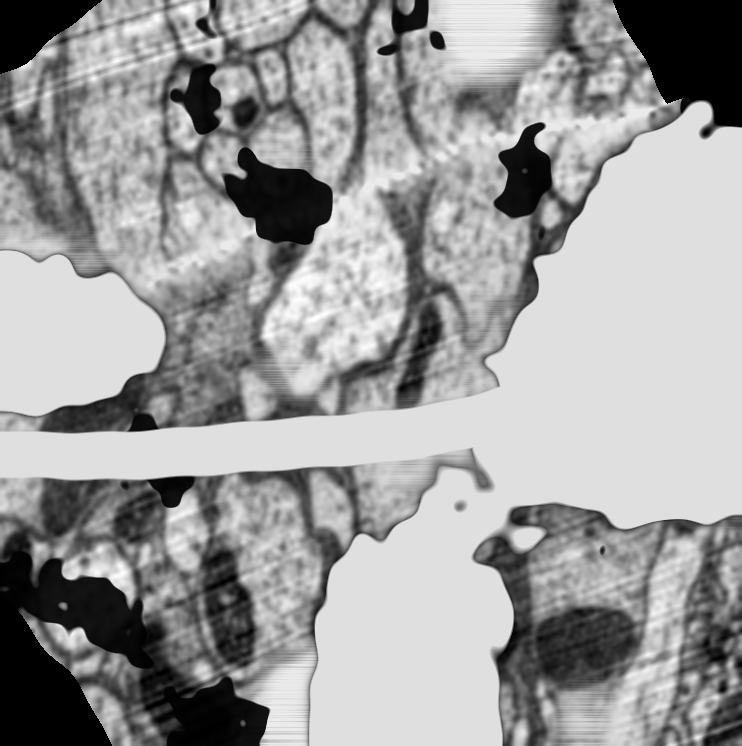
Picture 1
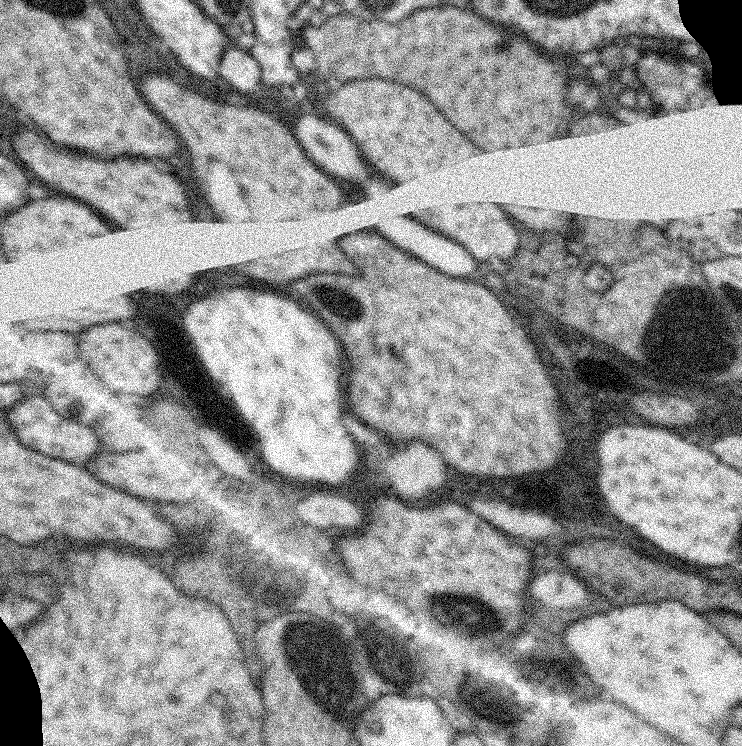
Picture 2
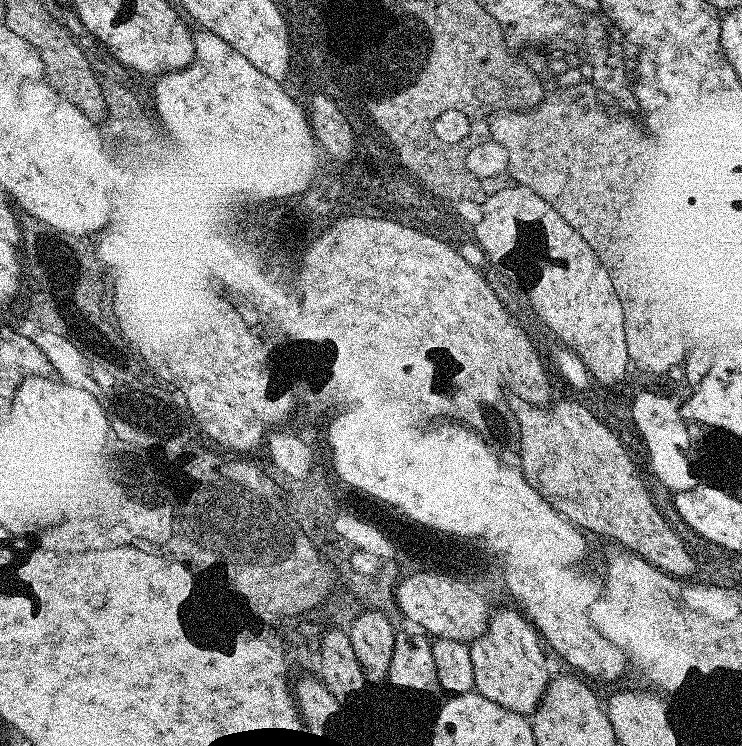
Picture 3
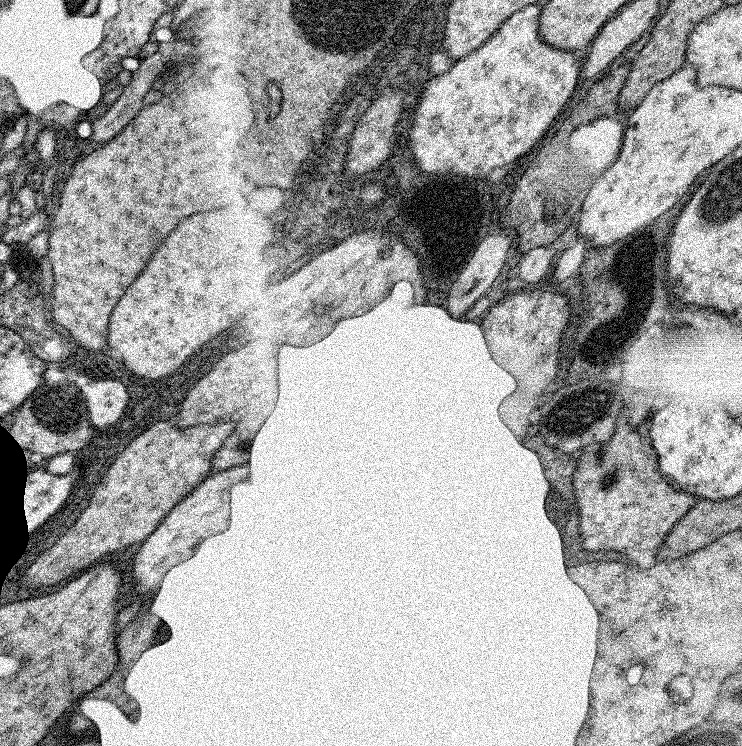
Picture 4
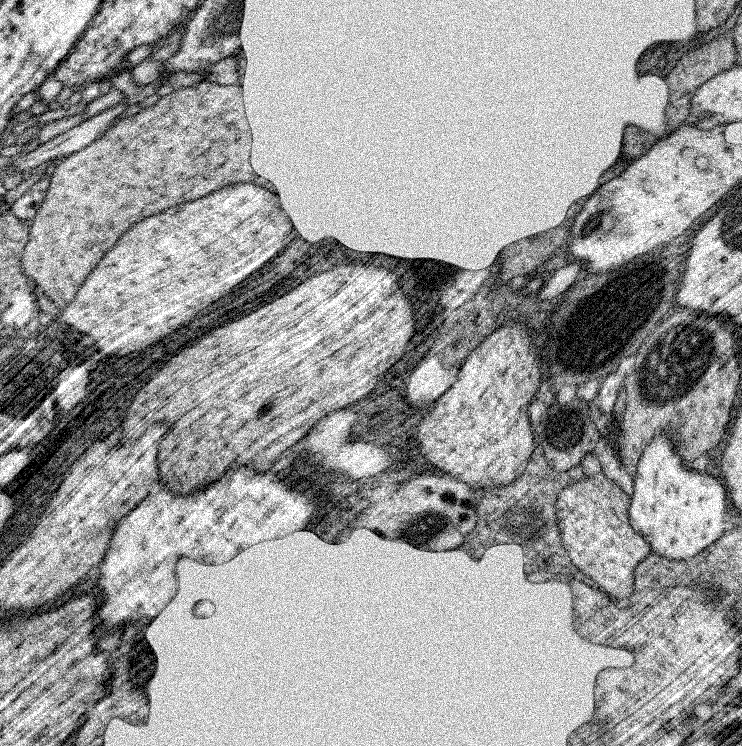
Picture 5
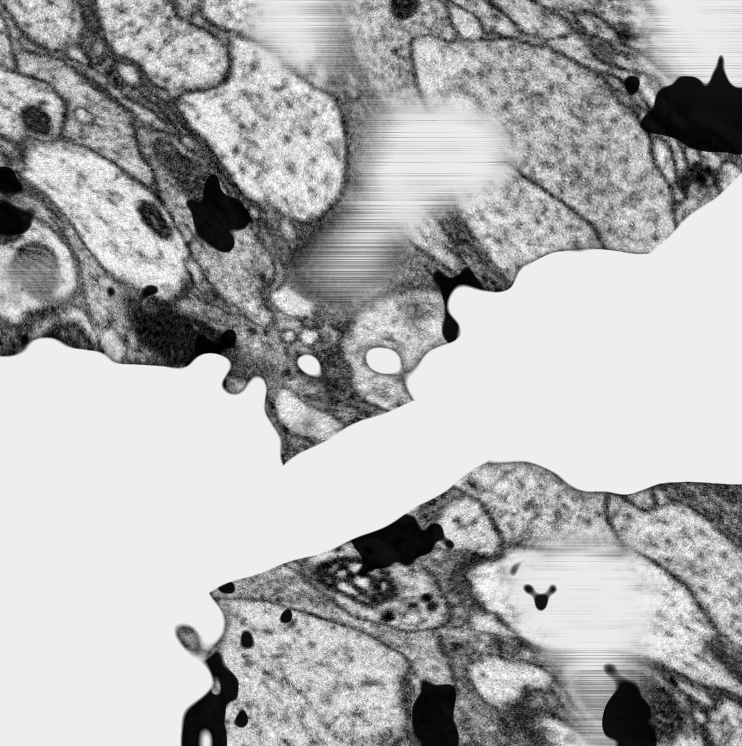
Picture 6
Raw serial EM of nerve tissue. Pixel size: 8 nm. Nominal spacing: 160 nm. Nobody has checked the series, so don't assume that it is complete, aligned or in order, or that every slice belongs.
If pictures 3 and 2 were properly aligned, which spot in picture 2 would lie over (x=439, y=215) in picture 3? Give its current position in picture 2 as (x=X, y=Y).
(x=508, y=293)

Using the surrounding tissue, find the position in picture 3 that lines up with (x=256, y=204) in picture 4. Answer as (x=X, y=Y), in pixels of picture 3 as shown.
(x=485, y=206)

